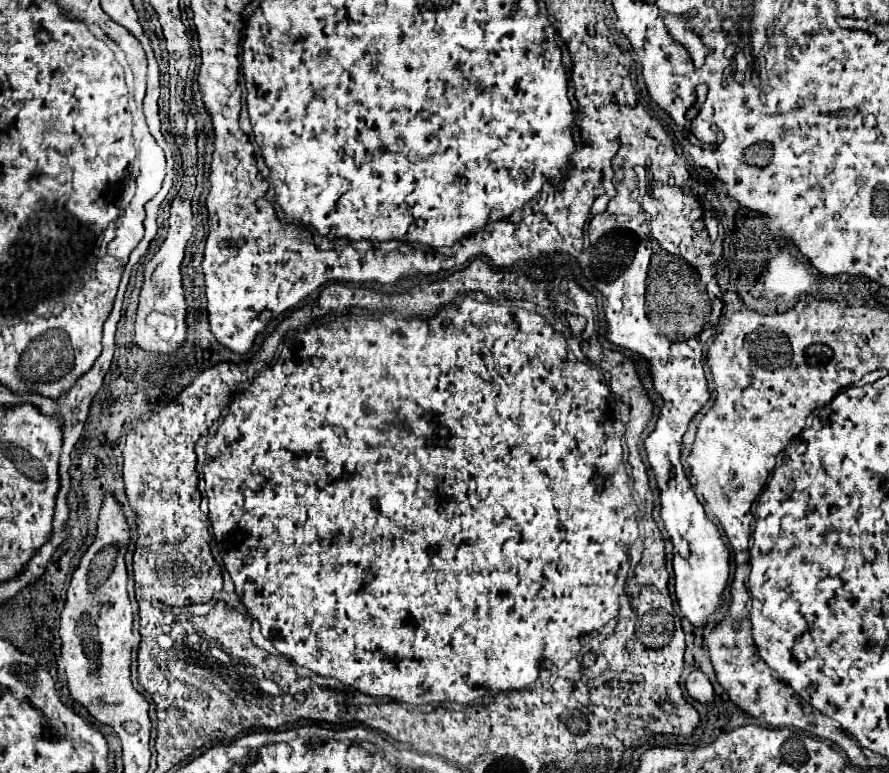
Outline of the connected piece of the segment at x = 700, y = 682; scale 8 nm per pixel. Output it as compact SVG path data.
M692 671L692 673L688 675L688 679L686 679L686 689L688 689L688 693L690 693L692 699L696 699L696 701L700 701L700 703L704 703L704 705L712 703L712 699L714 699L712 683L710 683L710 679L708 679L702 671Z

